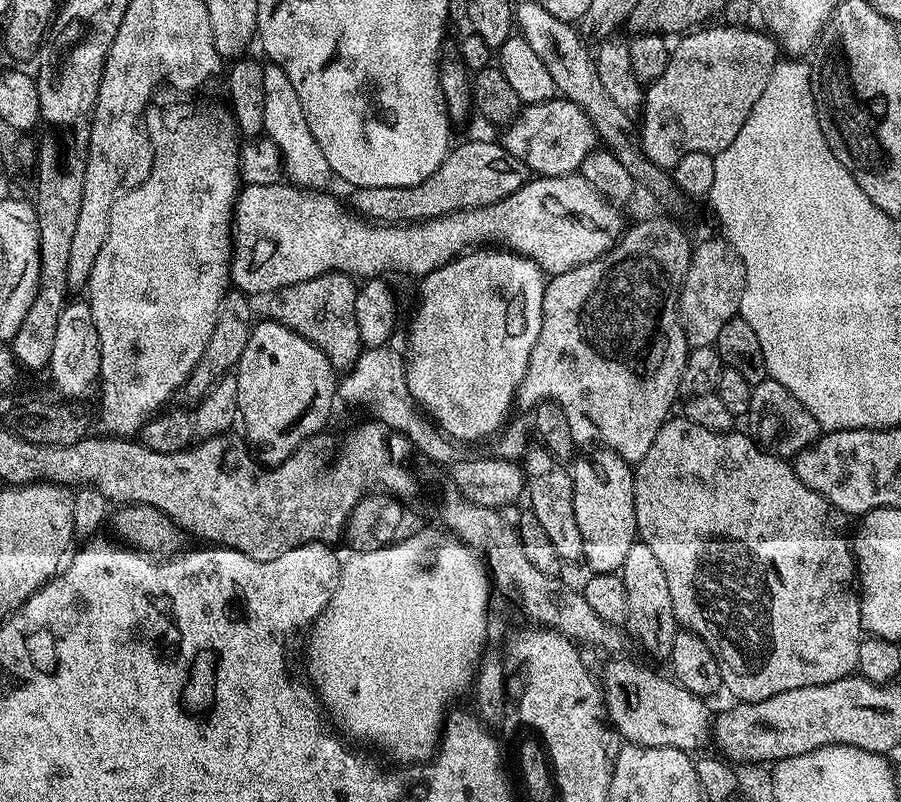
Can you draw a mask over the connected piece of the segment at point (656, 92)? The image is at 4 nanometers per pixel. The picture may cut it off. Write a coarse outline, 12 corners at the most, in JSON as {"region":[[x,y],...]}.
{"region":[[753,26],[681,35],[647,85],[644,156],[726,150],[778,63]]}

